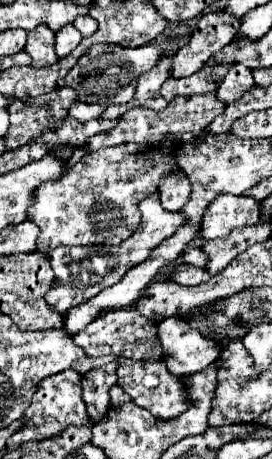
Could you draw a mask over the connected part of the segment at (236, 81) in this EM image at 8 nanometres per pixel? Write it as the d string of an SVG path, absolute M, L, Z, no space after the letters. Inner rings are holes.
M228 63L228 73L226 73L222 85L218 87L218 97L224 103L234 103L252 85L254 85L254 79L250 75L250 69L246 69L242 63Z

